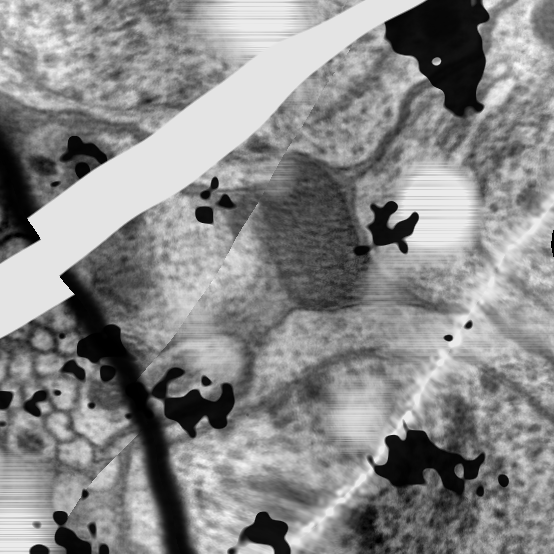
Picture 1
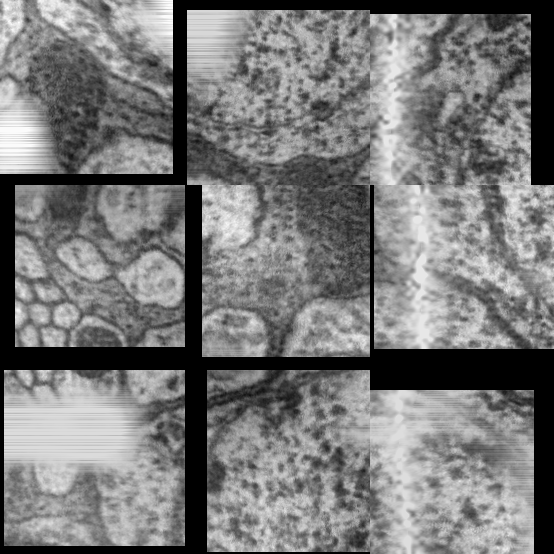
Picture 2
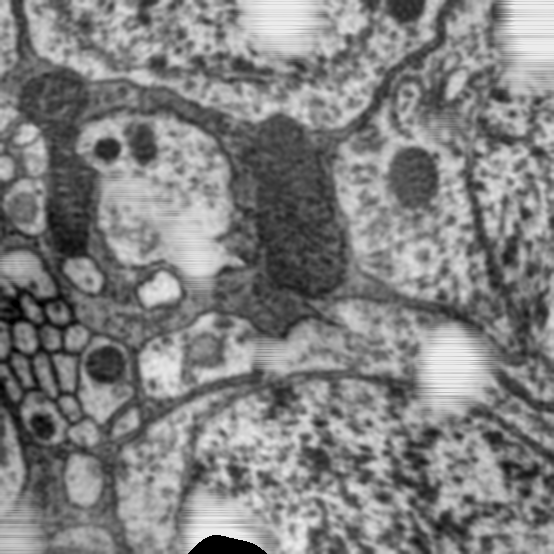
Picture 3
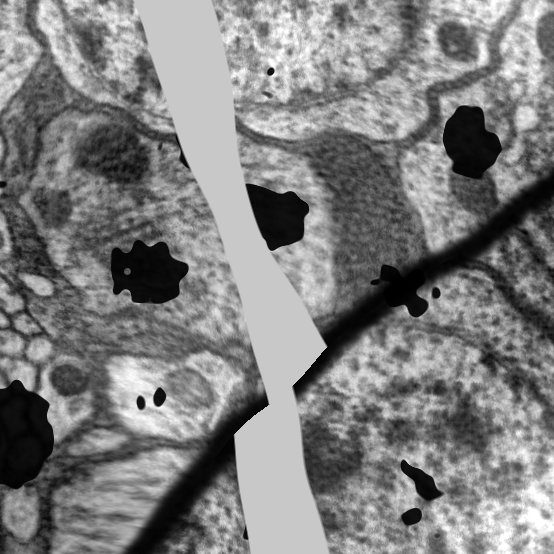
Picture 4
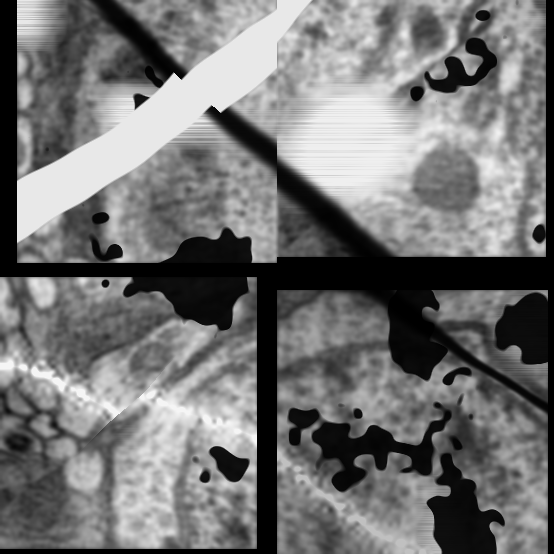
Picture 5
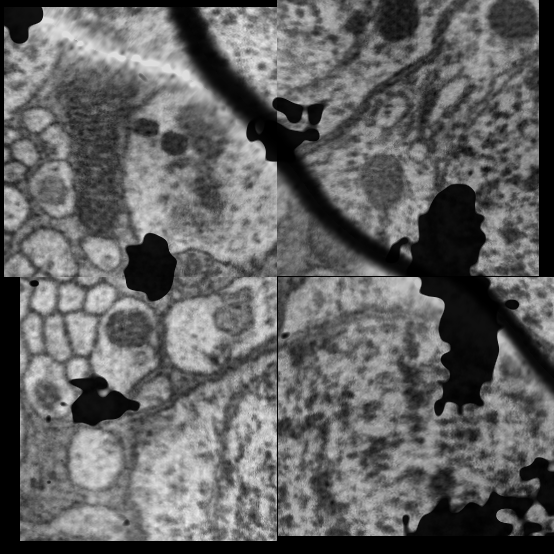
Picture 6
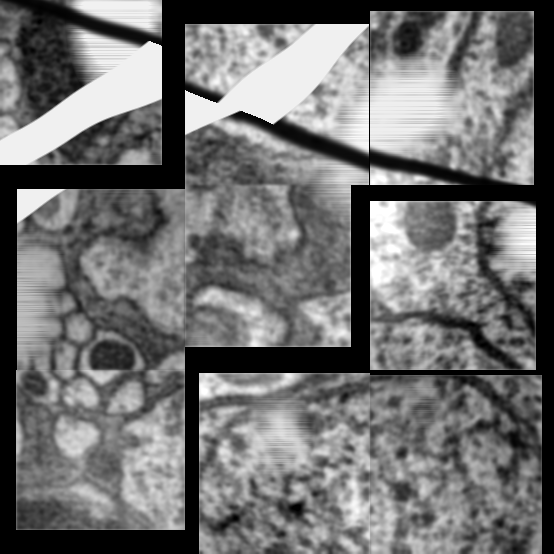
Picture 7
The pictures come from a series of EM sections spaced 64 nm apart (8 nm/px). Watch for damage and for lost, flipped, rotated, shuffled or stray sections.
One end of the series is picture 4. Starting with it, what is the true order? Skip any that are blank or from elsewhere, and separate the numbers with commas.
4, 5, 1, 6, 3, 2, 7

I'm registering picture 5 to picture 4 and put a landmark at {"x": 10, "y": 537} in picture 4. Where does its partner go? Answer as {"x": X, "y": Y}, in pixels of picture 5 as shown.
{"x": 75, "y": 495}

